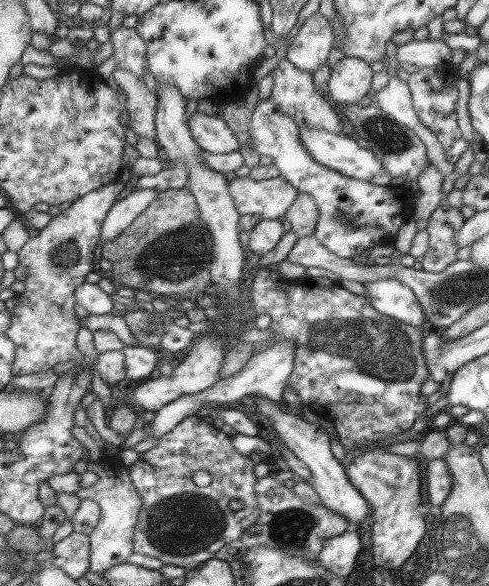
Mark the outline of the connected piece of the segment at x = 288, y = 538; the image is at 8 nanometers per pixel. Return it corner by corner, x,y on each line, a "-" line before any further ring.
264,476
255,481
255,498
259,504
259,516
256,522
256,533
249,533
245,529
237,540
232,540
215,553
215,558
230,562
236,555
236,552
243,552
255,546
277,546
280,547
285,554
297,556
299,560
315,561
315,556
318,556
323,540
331,538
331,536
339,536
341,532
345,532
349,528
343,516
335,514
329,508
325,508
323,504
309,504
303,498
295,495
290,488
286,488
281,482

